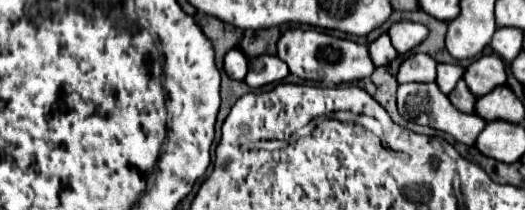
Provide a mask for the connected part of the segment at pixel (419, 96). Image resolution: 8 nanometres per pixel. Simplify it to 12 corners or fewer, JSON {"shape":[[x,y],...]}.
{"shape":[[436,83],[398,87],[398,111],[410,121],[474,145],[486,127],[460,113]]}

